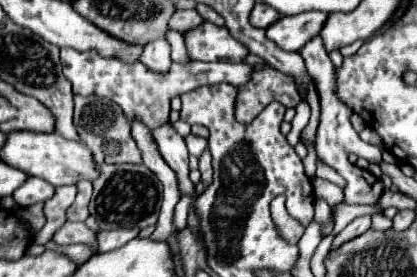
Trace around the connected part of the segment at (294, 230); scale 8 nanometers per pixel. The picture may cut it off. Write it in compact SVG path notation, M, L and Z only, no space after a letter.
M281 196L275 198L275 200L271 202L271 216L273 216L277 228L281 230L281 236L283 236L287 242L297 244L305 228L303 228L299 222L293 222L293 220L289 218L289 214L287 214L283 202L285 202L285 200L283 200Z

